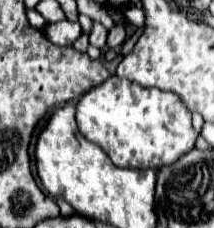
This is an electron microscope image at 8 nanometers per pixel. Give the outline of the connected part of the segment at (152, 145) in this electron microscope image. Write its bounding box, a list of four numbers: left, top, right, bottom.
[76,77,198,171]

